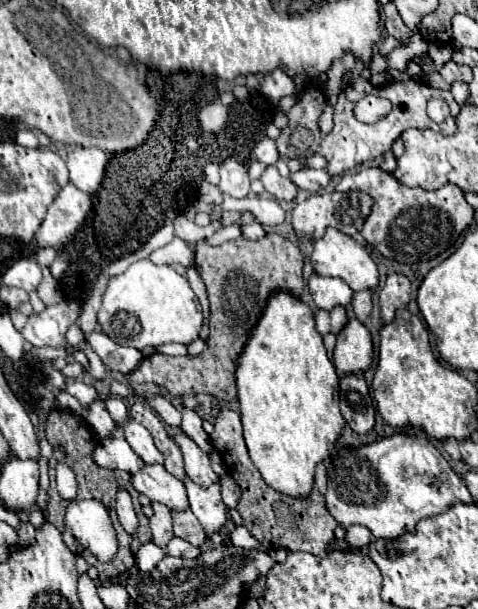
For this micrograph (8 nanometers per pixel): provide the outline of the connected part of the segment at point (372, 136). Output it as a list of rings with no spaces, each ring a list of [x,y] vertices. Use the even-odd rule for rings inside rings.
[[[355,76],[349,80],[347,88],[339,94],[339,102],[335,106],[335,126],[333,130],[323,138],[321,146],[319,146],[319,154],[327,160],[327,166],[325,170],[329,172],[329,176],[337,176],[337,174],[343,174],[363,162],[371,162],[373,158],[377,156],[383,156],[385,152],[391,150],[391,144],[409,128],[429,128],[429,130],[435,130],[443,136],[451,136],[455,134],[457,130],[457,124],[455,124],[455,118],[459,114],[461,106],[453,100],[451,92],[443,92],[443,90],[435,90],[431,88],[429,84],[421,82],[421,80],[409,80],[409,82],[389,82],[385,86],[373,86],[369,80],[365,80],[363,76]],[[363,94],[375,94],[375,96],[383,96],[387,100],[391,100],[393,104],[393,110],[381,118],[377,124],[363,124],[363,122],[357,122],[355,116],[353,116],[353,106],[359,98],[363,98]],[[429,98],[441,98],[449,104],[449,110],[451,114],[445,118],[445,122],[441,124],[435,124],[425,108],[427,108],[427,102]]]

